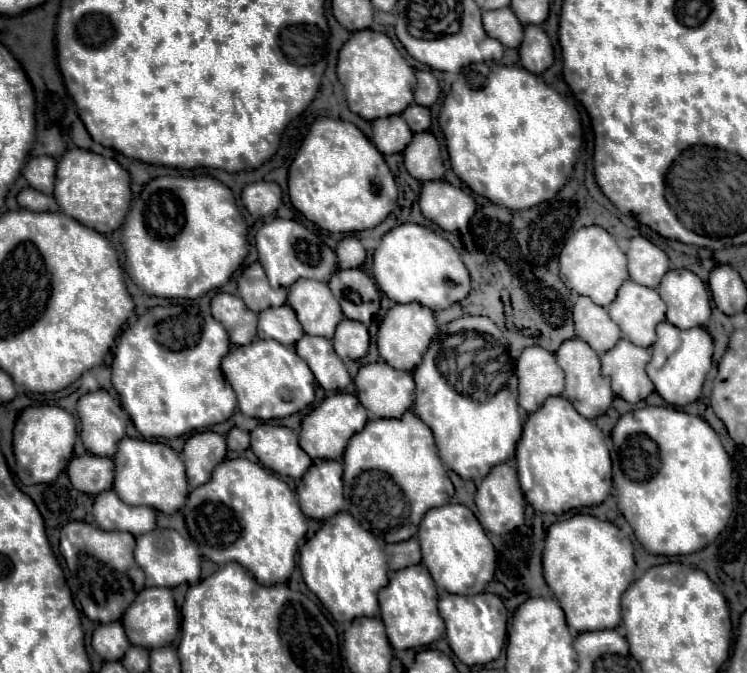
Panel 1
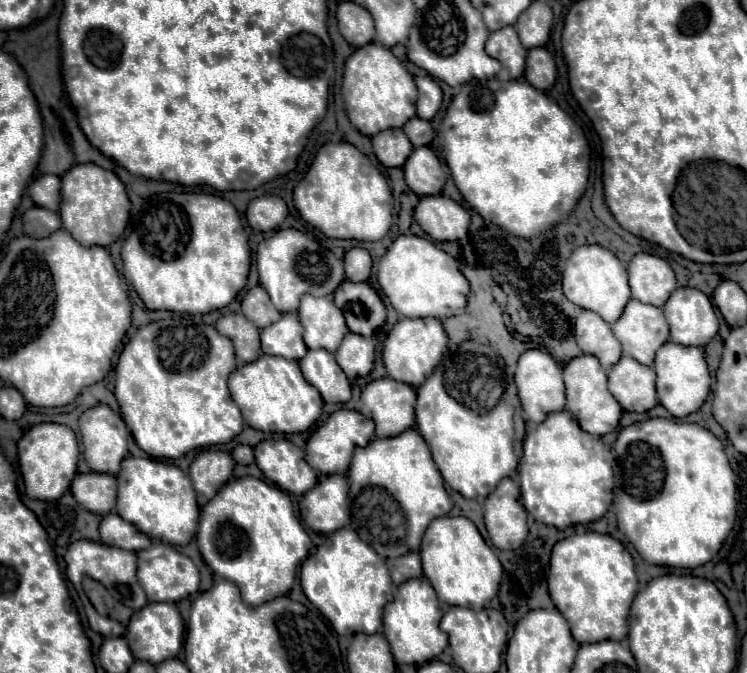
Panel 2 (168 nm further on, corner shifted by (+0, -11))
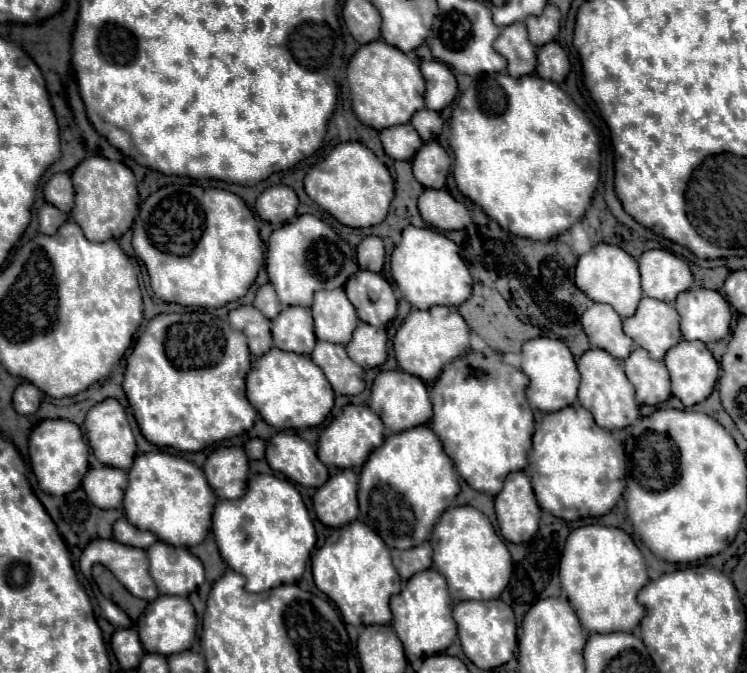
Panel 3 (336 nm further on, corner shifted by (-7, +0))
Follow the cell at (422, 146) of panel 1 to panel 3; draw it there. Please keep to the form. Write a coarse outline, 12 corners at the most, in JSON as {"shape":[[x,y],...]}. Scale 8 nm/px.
{"shape":[[426,141],[412,159],[416,181],[446,185],[452,161],[436,141]]}

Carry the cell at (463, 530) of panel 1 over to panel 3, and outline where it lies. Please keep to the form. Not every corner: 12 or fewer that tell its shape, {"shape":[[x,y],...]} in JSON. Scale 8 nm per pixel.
{"shape":[[450,507],[430,539],[454,599],[488,601],[512,557],[486,515]]}

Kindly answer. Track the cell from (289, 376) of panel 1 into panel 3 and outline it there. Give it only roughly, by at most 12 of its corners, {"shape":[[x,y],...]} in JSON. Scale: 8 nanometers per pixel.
{"shape":[[272,347],[246,393],[276,429],[320,425],[334,405],[322,369]]}

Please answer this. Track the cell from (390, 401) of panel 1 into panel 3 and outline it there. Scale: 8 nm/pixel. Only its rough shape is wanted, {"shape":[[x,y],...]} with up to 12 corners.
{"shape":[[402,369],[378,373],[370,409],[390,433],[432,417],[428,387]]}

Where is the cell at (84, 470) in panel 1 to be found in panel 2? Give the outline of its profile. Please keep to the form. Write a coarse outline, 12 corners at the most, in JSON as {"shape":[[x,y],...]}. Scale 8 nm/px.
{"shape":[[77,474],[71,492],[89,512],[115,510],[117,478]]}

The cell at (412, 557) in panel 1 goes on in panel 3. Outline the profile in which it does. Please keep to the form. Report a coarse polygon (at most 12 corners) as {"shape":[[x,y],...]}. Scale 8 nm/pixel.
{"shape":[[432,547],[392,549],[392,561],[402,579],[432,565]]}

